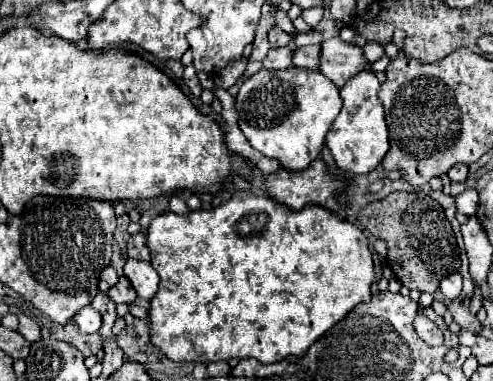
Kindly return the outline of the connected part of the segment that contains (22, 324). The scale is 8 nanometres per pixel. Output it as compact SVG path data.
M21 315L19 317L19 329L17 329L29 343L35 343L37 339L41 339L41 331L39 331L39 325L35 319L27 317L27 315Z

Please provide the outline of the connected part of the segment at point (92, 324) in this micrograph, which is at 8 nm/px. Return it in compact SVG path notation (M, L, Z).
M93 307L81 309L73 319L75 319L79 331L83 331L83 333L97 333L101 327L101 315Z

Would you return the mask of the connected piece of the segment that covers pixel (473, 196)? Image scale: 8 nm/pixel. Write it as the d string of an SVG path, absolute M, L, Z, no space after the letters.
M465 189L459 195L455 195L455 203L457 203L457 211L465 213L465 215L475 215L477 211L477 191L475 189Z

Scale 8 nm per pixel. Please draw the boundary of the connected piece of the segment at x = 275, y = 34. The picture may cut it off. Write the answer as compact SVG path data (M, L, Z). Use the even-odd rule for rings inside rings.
M275 27L275 29L269 33L269 45L271 45L271 49L275 49L275 47L285 47L291 39L293 39L293 37L287 35L285 31L281 31L279 27Z

